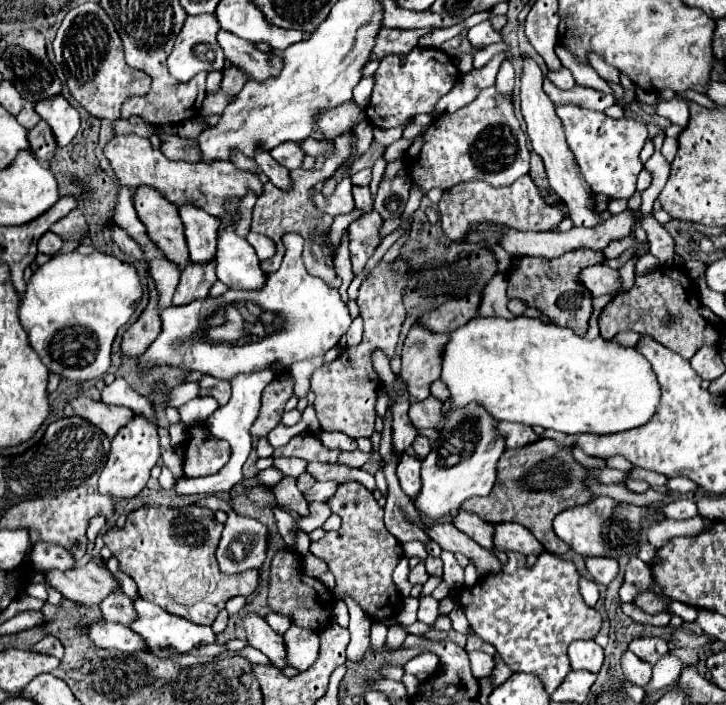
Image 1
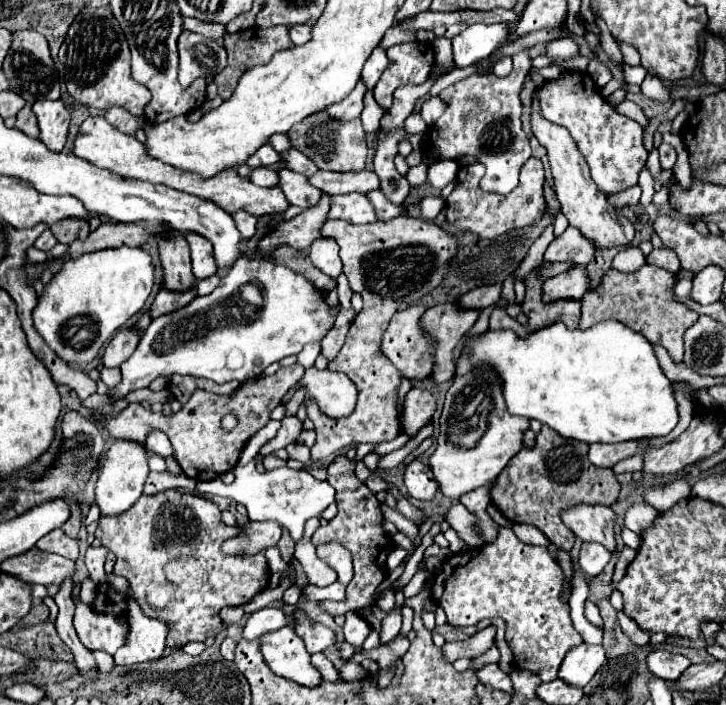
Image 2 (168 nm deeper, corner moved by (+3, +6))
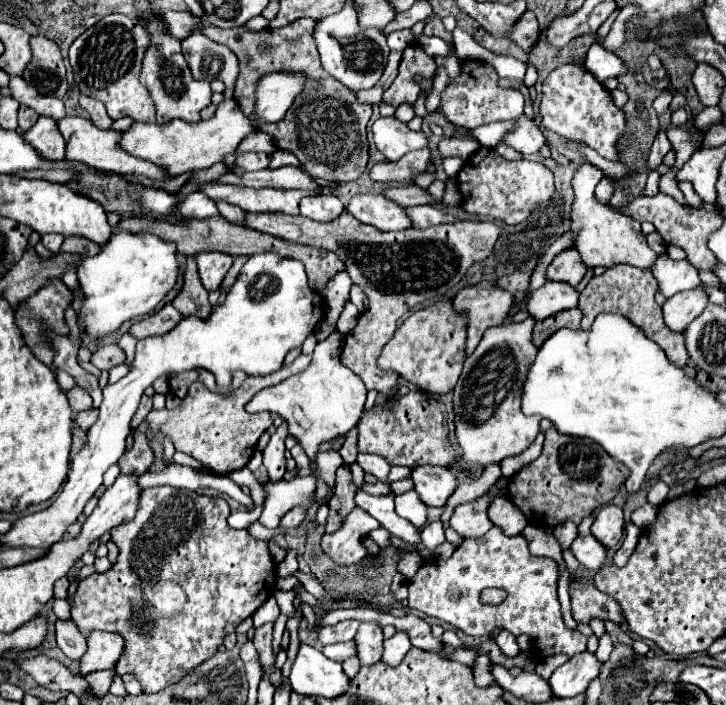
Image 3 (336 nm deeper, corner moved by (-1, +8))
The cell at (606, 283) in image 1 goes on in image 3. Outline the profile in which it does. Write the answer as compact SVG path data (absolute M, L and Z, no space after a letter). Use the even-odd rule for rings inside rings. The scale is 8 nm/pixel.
M547 280L541 288L529 294L527 312L535 322L539 322L545 320L547 316L553 316L555 312L563 312L577 306L577 298L579 292L569 284Z

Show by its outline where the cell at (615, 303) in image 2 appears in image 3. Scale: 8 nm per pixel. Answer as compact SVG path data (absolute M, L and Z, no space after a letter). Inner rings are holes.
M627 264L615 266L611 270L605 270L601 276L593 276L587 284L587 288L581 292L579 296L579 310L583 312L583 322L581 328L589 330L593 320L597 318L597 314L601 312L613 312L613 314L621 314L625 316L629 322L633 322L637 328L641 328L655 344L661 346L661 350L669 356L669 360L683 368L687 364L687 350L685 350L685 338L683 334L675 334L671 332L665 322L663 322L663 314L661 314L661 306L655 302L655 292L657 292L657 280L649 270L641 270L641 268L633 268Z

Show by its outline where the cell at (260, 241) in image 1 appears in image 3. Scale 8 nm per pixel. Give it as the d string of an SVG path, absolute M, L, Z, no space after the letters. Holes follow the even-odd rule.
M219 200L219 202L217 202L217 208L219 208L219 214L221 214L225 220L235 222L235 224L241 224L241 222L243 222L245 212L243 212L239 206L233 206L233 204L229 204L229 202Z

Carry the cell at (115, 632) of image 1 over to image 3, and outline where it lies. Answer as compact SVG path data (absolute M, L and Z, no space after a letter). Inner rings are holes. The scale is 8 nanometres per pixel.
M91 632L87 638L89 650L79 660L79 674L87 676L97 670L115 668L119 654L123 652L123 638L109 632Z

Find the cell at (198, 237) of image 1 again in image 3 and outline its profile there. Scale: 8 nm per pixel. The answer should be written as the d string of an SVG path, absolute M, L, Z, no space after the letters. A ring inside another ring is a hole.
M201 252L197 254L197 266L199 266L199 276L203 280L203 286L211 290L219 290L225 274L229 272L233 258L229 254L219 254L219 252Z

